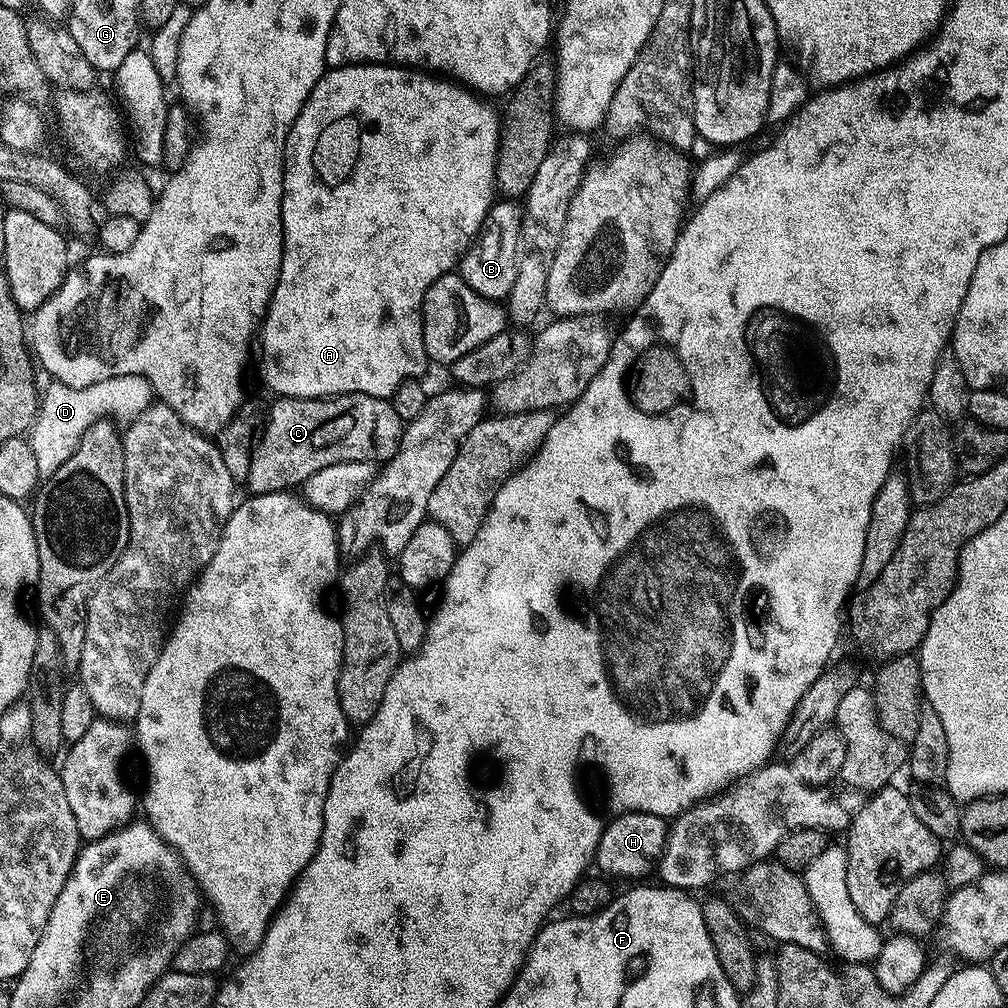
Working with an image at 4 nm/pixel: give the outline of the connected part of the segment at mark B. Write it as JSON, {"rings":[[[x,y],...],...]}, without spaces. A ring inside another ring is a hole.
{"rings":[[[500,198],[486,214],[484,225],[468,251],[460,257],[458,274],[475,292],[491,300],[507,301],[514,290],[514,278],[518,278],[520,261],[520,231],[524,221],[524,209],[515,199]]]}

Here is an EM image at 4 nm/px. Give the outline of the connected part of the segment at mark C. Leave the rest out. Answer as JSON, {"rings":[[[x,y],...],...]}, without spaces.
{"rings":[[[347,392],[341,396],[325,396],[319,400],[299,400],[293,396],[273,399],[271,408],[267,409],[262,431],[255,441],[248,478],[247,490],[251,495],[261,496],[271,492],[287,492],[303,485],[310,474],[318,474],[322,466],[338,462],[387,462],[400,445],[402,422],[394,410],[391,399],[370,394]]]}

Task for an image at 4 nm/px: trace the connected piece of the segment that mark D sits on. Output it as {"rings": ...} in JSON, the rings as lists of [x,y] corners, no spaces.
{"rings":[[[115,376],[85,388],[71,388],[57,380],[48,382],[45,388],[43,385],[40,410],[26,436],[38,462],[38,474],[42,478],[54,475],[58,466],[62,466],[62,462],[74,454],[82,434],[86,434],[94,422],[111,417],[111,412],[121,412],[125,421],[131,422],[138,414],[145,412],[153,400],[152,384],[144,376]]]}

